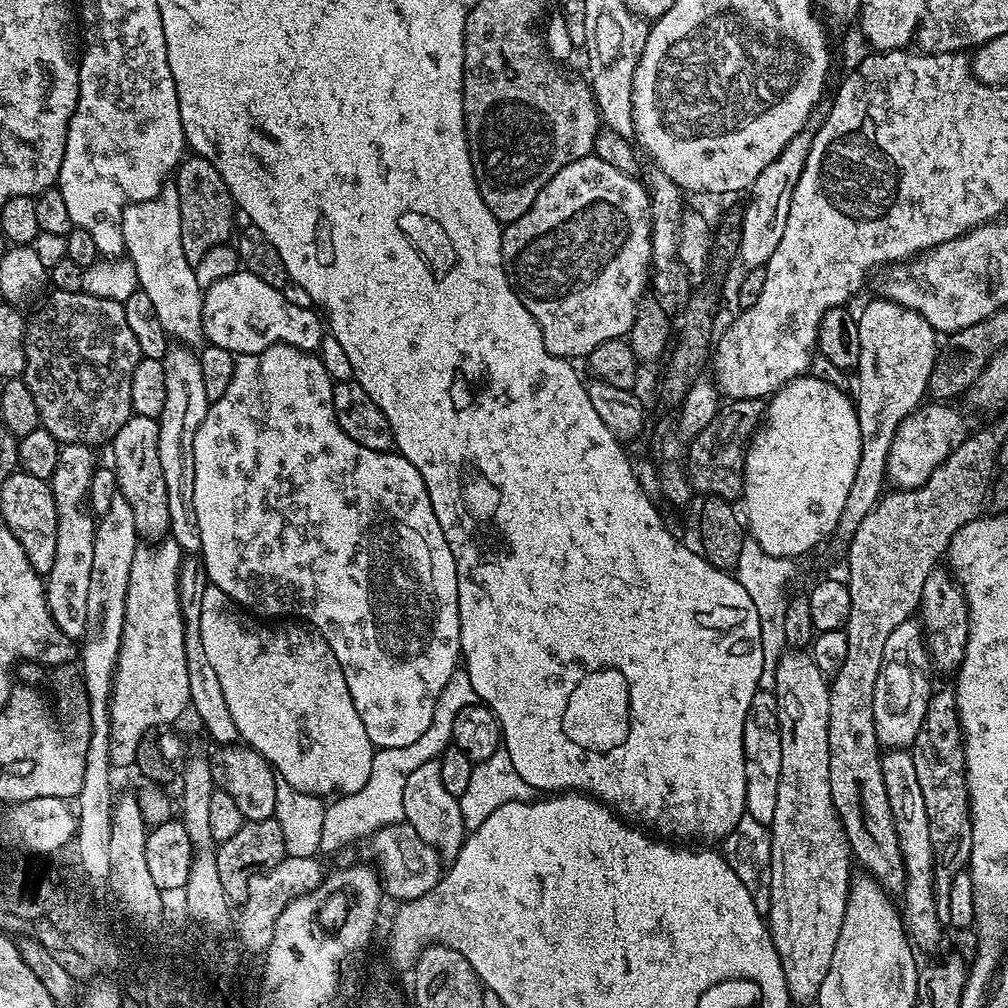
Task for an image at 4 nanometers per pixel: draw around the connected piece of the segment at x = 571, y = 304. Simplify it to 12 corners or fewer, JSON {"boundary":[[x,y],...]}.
{"boundary":[[598,155],[503,225],[550,354],[627,337],[651,202]]}

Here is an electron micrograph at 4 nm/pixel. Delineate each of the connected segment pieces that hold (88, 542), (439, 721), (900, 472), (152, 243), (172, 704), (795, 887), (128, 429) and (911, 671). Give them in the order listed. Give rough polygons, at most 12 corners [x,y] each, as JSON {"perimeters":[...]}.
{"perimeters":[[[61,444],[51,478],[58,514],[48,611],[68,642],[88,634],[97,517],[96,456]],[[457,670],[427,732],[377,749],[366,786],[325,807],[319,853],[334,854],[405,816],[407,779],[452,744],[477,703]],[[924,402],[897,427],[887,479],[917,488],[959,446],[964,416]],[[175,183],[124,207],[139,291],[181,345],[199,345],[204,293],[182,250]],[[176,540],[137,543],[110,705],[117,765],[192,702]],[[777,664],[782,768],[766,923],[811,1005],[842,930],[850,849],[830,794],[829,681]],[[133,414],[110,441],[119,495],[144,538],[170,532],[159,423]],[[913,618],[886,638],[874,686],[885,749],[916,741],[934,665]]]}

